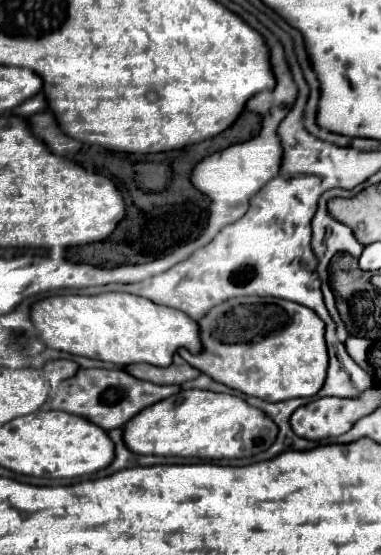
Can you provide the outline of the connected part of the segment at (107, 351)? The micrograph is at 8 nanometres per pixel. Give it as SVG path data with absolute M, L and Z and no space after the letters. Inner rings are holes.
M100 293L100 295L54 295L32 307L30 319L50 349L108 361L114 365L150 363L168 367L174 353L186 347L190 353L202 353L200 325L180 309L158 305L132 293Z

